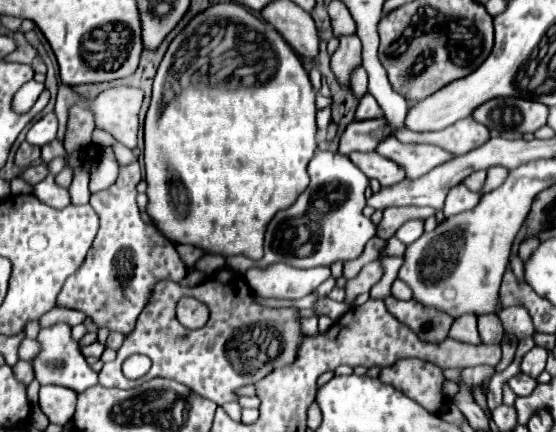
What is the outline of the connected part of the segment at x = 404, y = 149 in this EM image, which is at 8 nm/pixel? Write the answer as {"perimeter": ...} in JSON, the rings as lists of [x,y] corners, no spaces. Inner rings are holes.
{"perimeter":[[[386,136],[378,142],[376,152],[390,158],[392,162],[404,166],[406,178],[420,178],[432,168],[452,160],[454,156],[434,144],[404,144],[396,136]]]}

